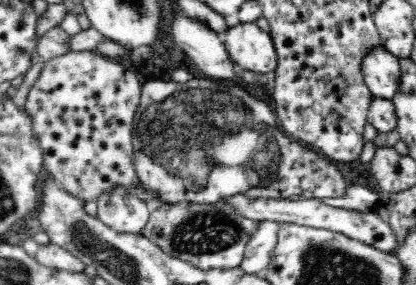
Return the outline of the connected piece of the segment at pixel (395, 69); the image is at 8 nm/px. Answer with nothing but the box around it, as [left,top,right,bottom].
[361,45,400,100]

